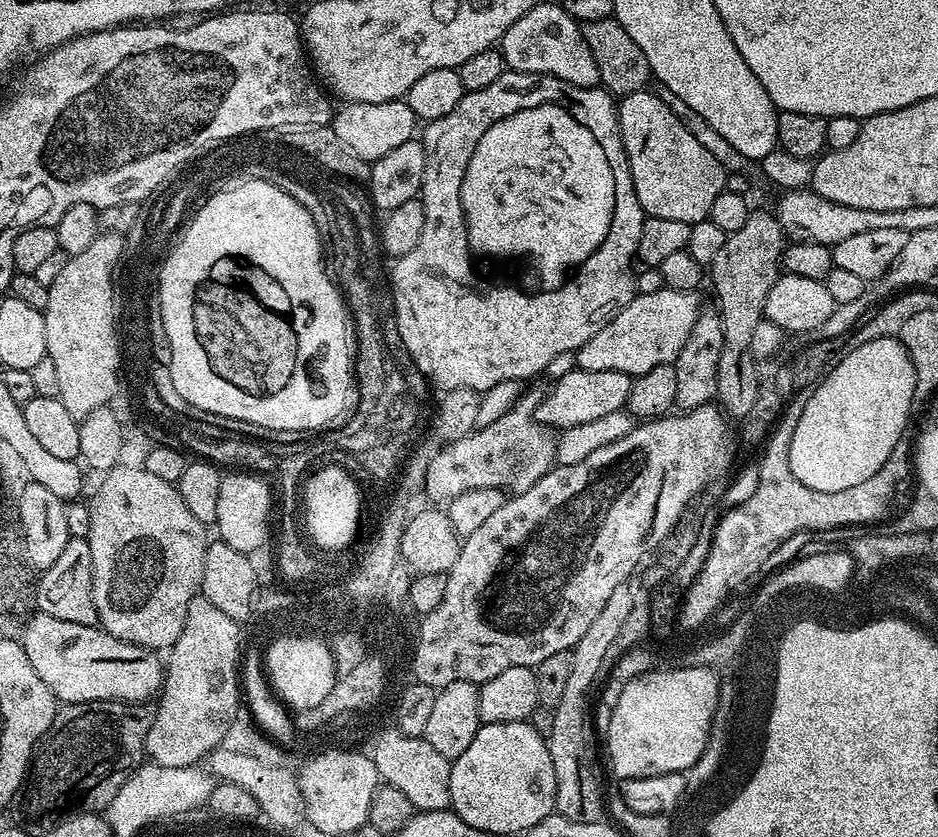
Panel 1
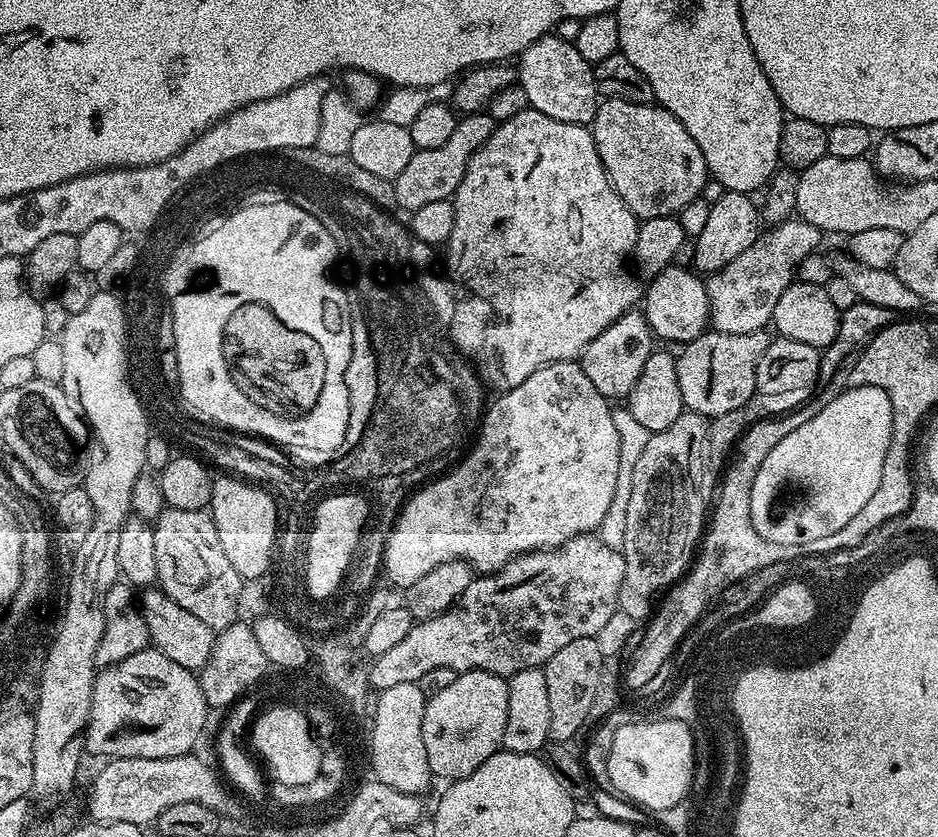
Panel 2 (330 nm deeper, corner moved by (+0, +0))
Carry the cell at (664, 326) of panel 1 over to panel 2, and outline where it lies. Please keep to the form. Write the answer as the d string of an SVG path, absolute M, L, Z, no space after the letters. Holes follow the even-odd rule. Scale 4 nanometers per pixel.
M799 218L784 220L761 231L750 250L742 250L730 266L707 277L708 297L712 303L711 327L726 334L750 334L767 329L772 323L774 305L782 298L782 290L797 279L802 258L821 247L820 239L820 229Z

